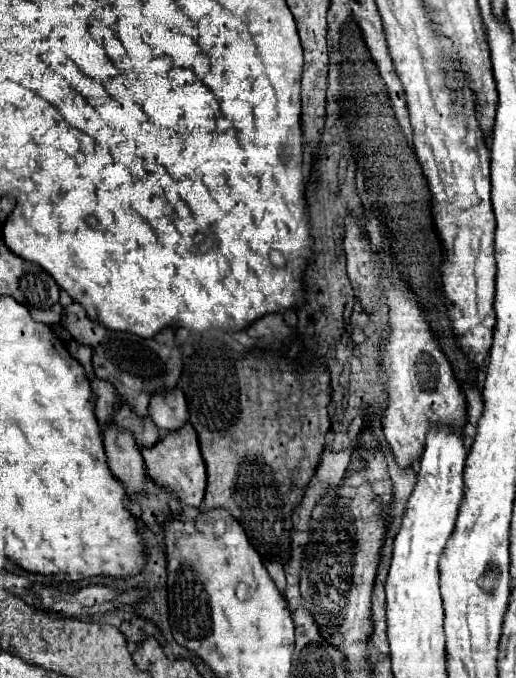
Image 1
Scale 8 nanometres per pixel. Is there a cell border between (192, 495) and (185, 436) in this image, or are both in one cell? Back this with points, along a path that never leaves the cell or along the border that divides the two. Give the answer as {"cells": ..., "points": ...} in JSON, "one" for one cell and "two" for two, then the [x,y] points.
{"cells":"one","points":[[195,486]]}

